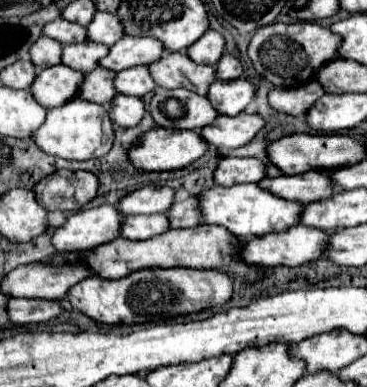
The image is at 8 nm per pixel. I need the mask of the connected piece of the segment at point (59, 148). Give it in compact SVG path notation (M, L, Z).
M75 96L63 106L47 110L47 120L35 132L33 138L35 138L35 144L45 154L59 156L65 160L89 160L89 158L99 158L109 152L113 144L113 124L103 106Z

